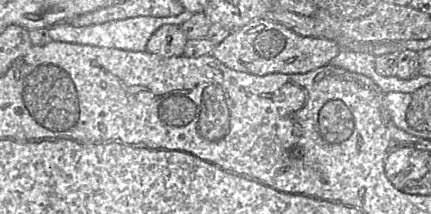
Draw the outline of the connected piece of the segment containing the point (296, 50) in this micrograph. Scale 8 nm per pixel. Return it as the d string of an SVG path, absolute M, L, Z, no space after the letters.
M267 17L257 18L239 29L231 31L223 41L214 46L211 55L224 66L235 71L252 75L267 75L271 73L304 74L329 64L339 52L340 47L333 40L298 35L291 29L271 21Z

